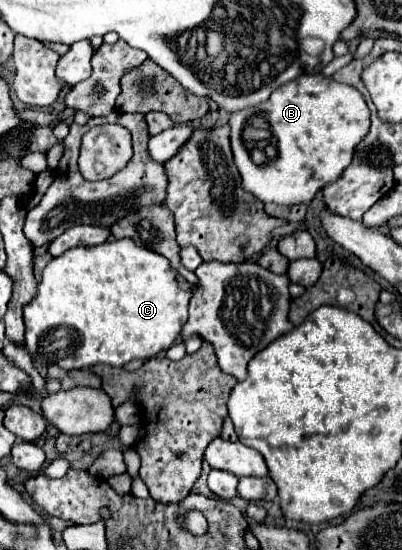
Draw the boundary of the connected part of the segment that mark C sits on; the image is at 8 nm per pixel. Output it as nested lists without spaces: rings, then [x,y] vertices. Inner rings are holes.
[[[120,239],[96,247],[74,247],[46,265],[36,297],[24,305],[24,347],[44,367],[56,363],[68,371],[98,363],[124,367],[134,359],[150,359],[178,339],[188,321],[190,295],[190,283],[176,275],[168,259],[138,247],[134,241]]]

